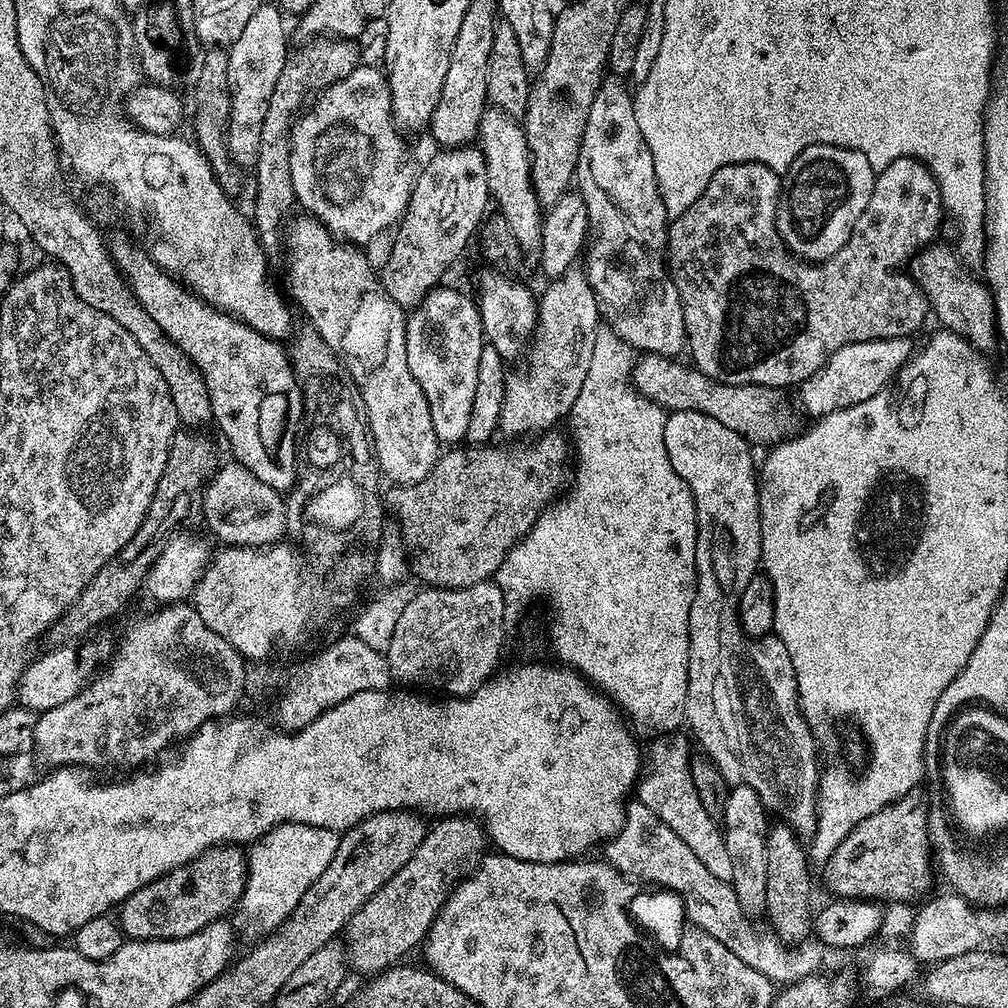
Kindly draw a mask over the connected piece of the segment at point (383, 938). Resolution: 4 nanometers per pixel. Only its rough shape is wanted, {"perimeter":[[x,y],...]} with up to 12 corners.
{"perimeter":[[471,814],[435,821],[410,862],[350,918],[349,965],[375,974],[419,949],[479,865]]}

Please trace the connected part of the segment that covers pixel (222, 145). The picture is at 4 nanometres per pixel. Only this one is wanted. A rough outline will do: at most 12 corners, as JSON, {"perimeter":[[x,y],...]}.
{"perimeter":[[207,49],[196,72],[195,143],[228,197],[241,165],[228,153],[228,53]]}

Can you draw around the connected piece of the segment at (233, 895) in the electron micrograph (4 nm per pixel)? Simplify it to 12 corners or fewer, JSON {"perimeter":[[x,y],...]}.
{"perimeter":[[213,844],[119,905],[130,940],[186,938],[240,903],[248,858]]}

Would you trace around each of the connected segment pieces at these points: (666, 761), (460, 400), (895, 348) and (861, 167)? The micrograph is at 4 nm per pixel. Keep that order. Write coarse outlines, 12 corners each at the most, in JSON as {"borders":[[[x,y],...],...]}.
{"borders":[[[658,737],[642,803],[731,881],[721,825],[694,790],[687,738]],[[432,288],[406,362],[441,445],[468,434],[486,341],[477,301]],[[906,336],[842,346],[799,385],[812,418],[866,402],[914,355]],[[806,146],[776,229],[809,262],[838,254],[876,174],[857,148]]]}

